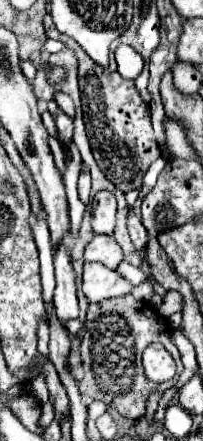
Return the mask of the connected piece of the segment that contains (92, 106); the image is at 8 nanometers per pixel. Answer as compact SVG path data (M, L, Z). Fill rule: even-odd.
M44 16L44 30L48 38L60 40L70 46L78 58L78 80L80 80L80 96L82 96L82 110L84 110L84 124L86 134L90 140L92 154L104 172L104 176L122 192L140 190L142 178L150 164L160 158L160 148L154 140L152 122L150 122L150 108L140 98L134 82L124 80L118 72L108 72L106 68L94 64L82 52L82 48L68 36L60 34L52 22L52 16ZM102 114L106 114L106 130L102 130Z

